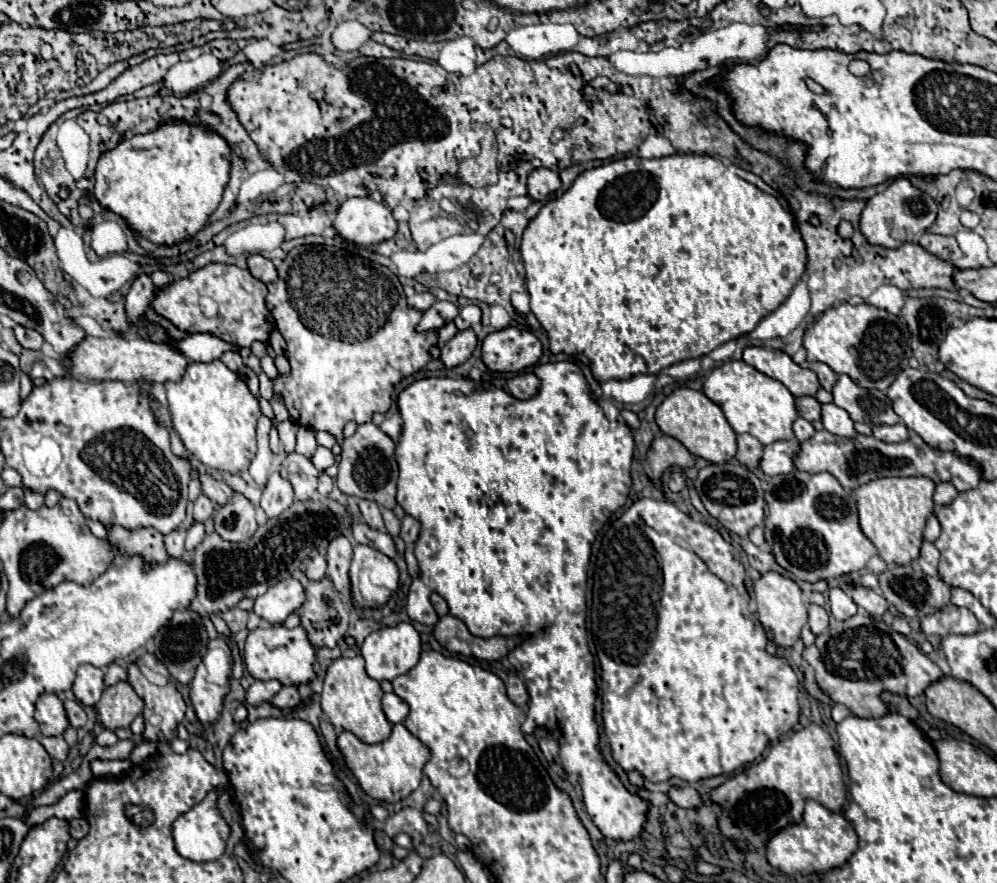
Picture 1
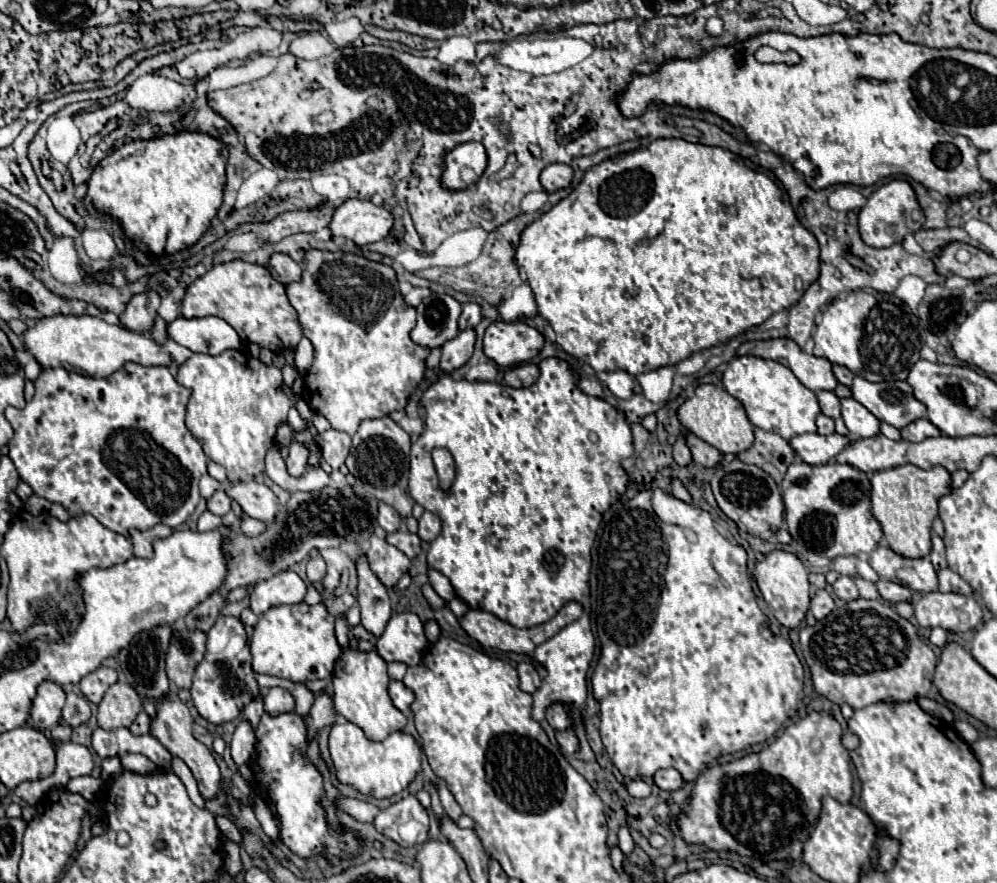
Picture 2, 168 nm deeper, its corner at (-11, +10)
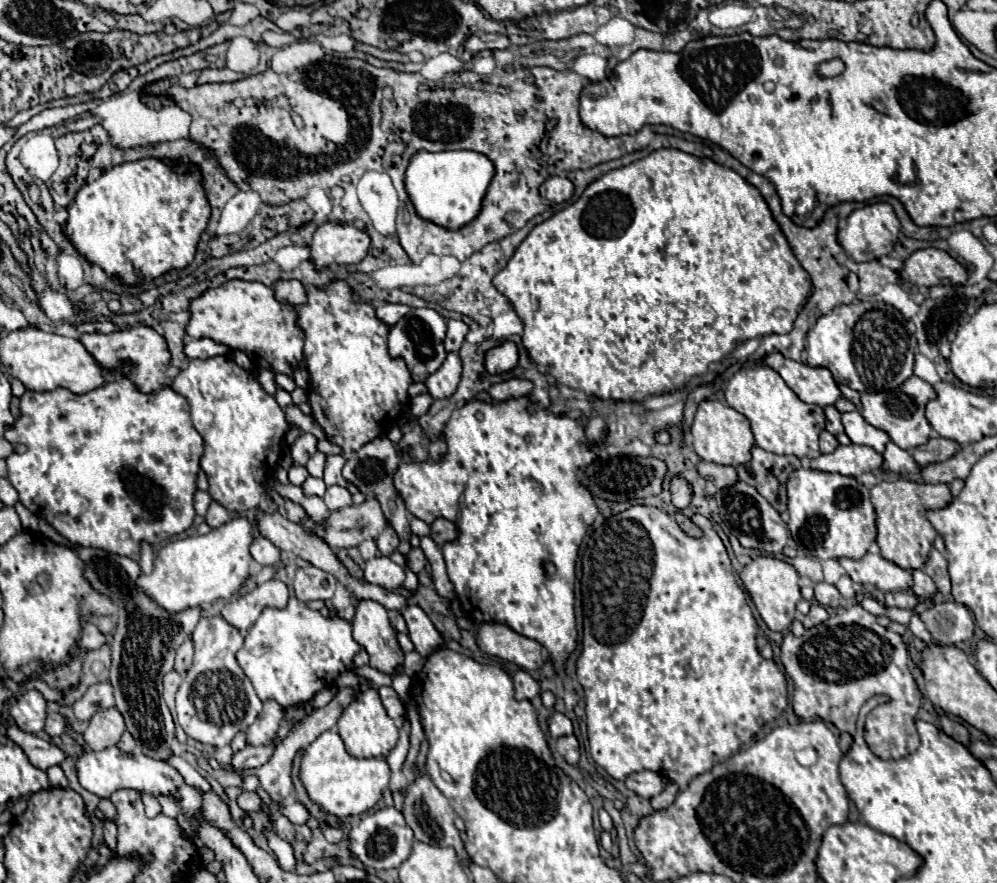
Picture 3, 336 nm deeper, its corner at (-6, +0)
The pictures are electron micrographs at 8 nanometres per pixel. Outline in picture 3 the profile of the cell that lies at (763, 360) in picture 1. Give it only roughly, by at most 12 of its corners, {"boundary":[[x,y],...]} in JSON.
{"boundary":[[780,354],[774,368],[802,402],[826,408],[842,398],[828,368]]}

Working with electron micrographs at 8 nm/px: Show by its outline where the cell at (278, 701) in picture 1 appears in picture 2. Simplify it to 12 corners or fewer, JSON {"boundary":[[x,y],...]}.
{"boundary":[[269,688],[265,712],[271,716],[293,712],[295,698],[285,688]]}

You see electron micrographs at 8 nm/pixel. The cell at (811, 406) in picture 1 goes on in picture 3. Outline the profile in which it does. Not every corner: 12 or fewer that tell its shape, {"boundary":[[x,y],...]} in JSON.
{"boundary":[[826,406],[826,430],[834,436],[844,432],[840,412]]}

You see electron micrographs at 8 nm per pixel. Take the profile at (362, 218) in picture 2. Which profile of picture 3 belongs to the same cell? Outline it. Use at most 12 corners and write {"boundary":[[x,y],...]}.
{"boundary":[[322,224],[310,242],[316,270],[358,264],[368,254],[364,230]]}

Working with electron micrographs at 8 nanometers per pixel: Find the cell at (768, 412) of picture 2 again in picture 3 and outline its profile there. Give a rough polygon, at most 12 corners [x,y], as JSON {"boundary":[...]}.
{"boundary":[[768,366],[740,368],[726,402],[756,444],[820,456],[824,410]]}

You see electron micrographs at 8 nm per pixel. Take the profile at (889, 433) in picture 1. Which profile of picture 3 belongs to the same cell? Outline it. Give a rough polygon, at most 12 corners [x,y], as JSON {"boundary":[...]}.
{"boundary":[[934,436],[912,450],[920,466],[956,456],[960,444]]}

